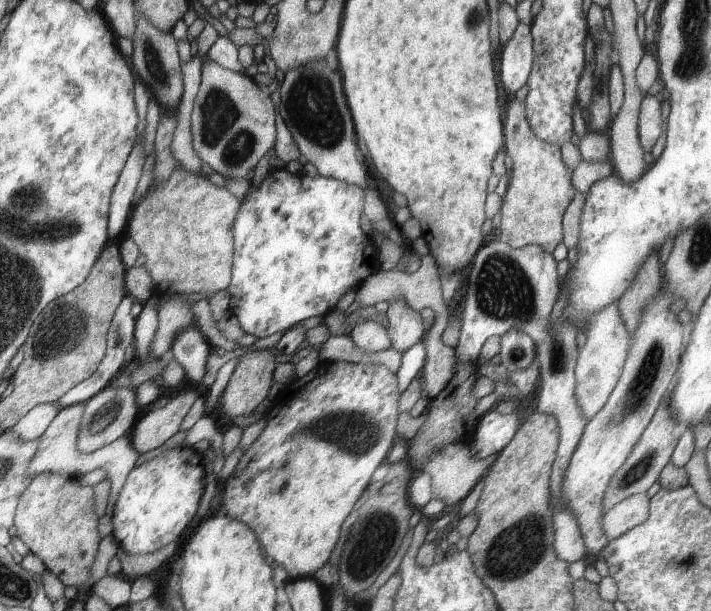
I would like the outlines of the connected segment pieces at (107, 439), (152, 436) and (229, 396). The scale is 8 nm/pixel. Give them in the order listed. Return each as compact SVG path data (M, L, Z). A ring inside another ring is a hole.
M110 383L90 398L82 421L82 432L80 432L80 452L94 452L99 448L113 443L126 434L138 416L138 404L136 394L130 386L110 388Z
M181 388L160 410L145 411L142 420L138 420L137 427L131 433L132 446L140 455L162 446L180 430L180 424L184 422L197 398L198 392Z
M270 347L248 352L238 358L240 362L236 364L236 370L232 373L221 396L222 417L225 421L230 421L235 416L250 415L268 396L268 390L272 386L272 372L274 372L274 358L272 358L274 351L275 348Z

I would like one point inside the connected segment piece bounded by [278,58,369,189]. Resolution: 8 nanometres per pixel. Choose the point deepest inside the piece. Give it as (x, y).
(313, 106)

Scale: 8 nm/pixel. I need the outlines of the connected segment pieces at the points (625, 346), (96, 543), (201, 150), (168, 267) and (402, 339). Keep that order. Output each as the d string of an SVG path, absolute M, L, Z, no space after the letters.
M613 302L608 307L602 308L596 316L590 316L584 331L586 342L582 346L582 356L578 356L576 366L576 394L586 420L590 421L605 406L609 396L621 380L626 359L629 358L632 335L625 327L619 302Z
M44 472L30 484L30 490L22 496L16 517L17 532L21 540L46 561L48 569L62 582L78 589L90 584L90 568L94 566L102 538L98 534L98 518L95 510L94 486L82 486L78 477L56 472Z
M204 59L198 94L190 116L193 145L198 158L224 178L250 178L256 164L275 145L274 107L270 94L262 94L262 90L248 76Z
M177 168L166 184L148 190L138 206L132 210L127 224L128 235L138 245L139 252L146 258L145 268L154 280L155 294L184 293L202 294L210 299L213 294L229 287L233 276L235 254L234 223L241 211L241 198L234 196L226 187L212 184L202 173L193 173Z
M394 300L389 303L386 314L387 332L392 349L403 353L416 344L417 340L424 339L427 331L424 330L420 311L408 308L402 300Z

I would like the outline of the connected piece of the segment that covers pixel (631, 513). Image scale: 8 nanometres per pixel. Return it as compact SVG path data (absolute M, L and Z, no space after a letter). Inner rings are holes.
M646 492L624 498L605 512L605 519L602 520L604 534L608 536L609 541L618 538L631 528L642 524L648 515L649 499Z

